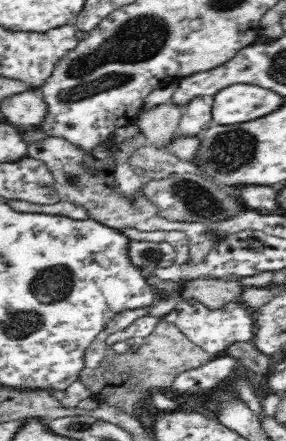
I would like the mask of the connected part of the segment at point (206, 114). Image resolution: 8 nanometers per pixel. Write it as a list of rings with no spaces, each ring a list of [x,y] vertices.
[[[211,96],[193,97],[182,108],[182,116],[178,123],[178,134],[181,136],[197,136],[217,122],[212,118]]]

